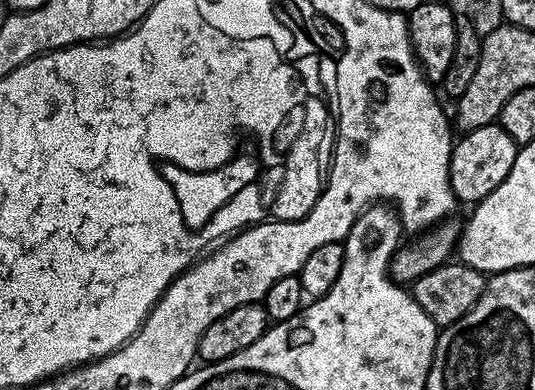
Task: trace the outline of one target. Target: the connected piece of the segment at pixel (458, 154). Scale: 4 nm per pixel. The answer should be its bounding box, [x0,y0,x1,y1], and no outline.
[450,122,519,204]

